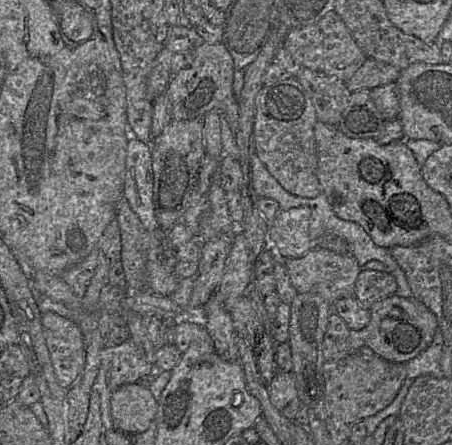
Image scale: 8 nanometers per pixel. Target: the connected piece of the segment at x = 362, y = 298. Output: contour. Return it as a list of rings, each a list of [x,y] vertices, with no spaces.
[[[377,270],[361,271],[358,275],[353,297],[366,309],[373,304],[395,294],[397,283],[395,278]]]

